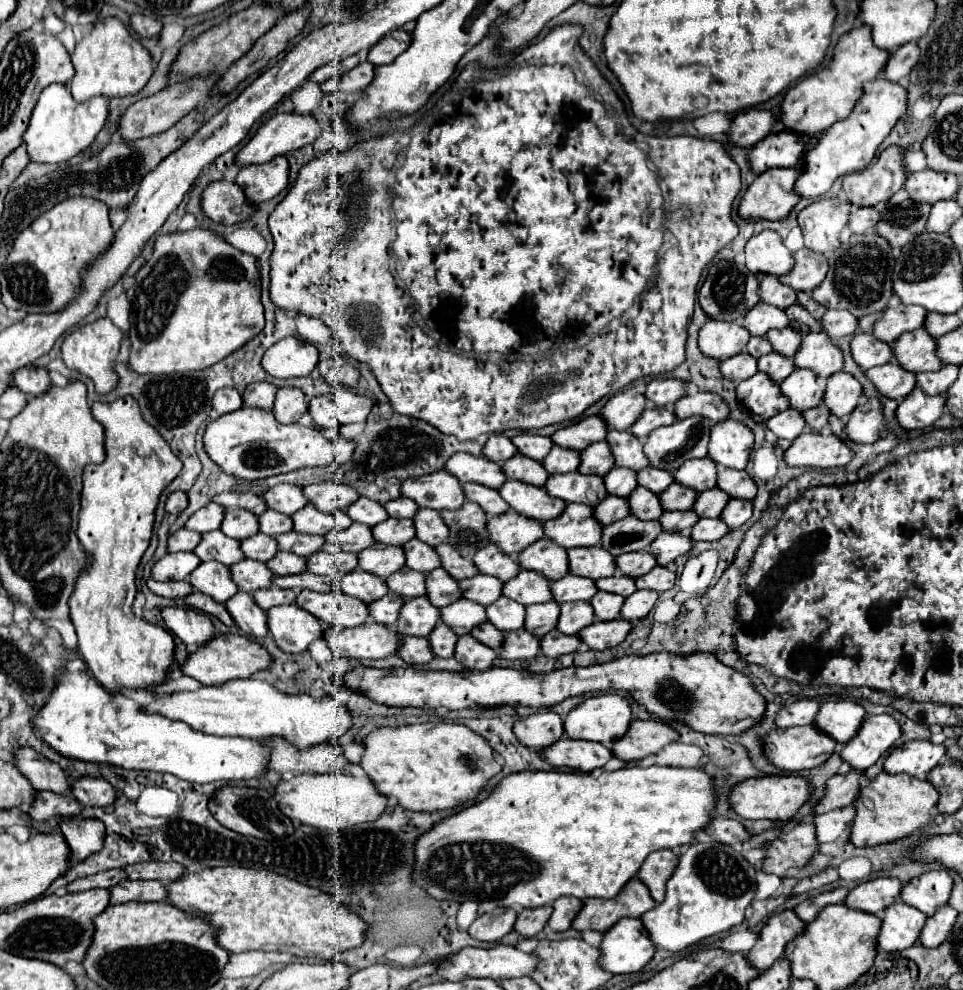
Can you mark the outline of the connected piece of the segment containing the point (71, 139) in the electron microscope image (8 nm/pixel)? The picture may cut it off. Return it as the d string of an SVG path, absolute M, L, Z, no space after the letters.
M63 84L47 86L41 92L37 106L33 108L27 132L23 134L23 144L27 146L31 162L65 162L83 152L89 144L93 144L95 136L103 128L107 118L107 104L109 100L101 96L77 104Z

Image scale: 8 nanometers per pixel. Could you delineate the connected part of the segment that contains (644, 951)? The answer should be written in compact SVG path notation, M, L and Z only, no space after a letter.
M623 918L603 934L599 966L611 974L641 970L653 958L653 944L639 918Z

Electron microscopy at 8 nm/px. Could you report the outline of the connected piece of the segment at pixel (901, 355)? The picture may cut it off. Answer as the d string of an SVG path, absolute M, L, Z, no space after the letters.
M925 328L905 332L893 344L893 352L897 362L915 374L943 368L943 362L937 356L937 340Z

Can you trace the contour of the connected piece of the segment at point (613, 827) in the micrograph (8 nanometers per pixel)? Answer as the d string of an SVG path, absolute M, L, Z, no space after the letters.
M653 764L647 768L633 766L633 768L621 768L615 772L601 772L601 774L577 774L577 772L557 772L557 770L517 772L515 776L503 778L485 800L475 802L469 808L465 808L453 816L443 818L439 824L435 824L435 828L431 828L431 832L427 832L415 840L415 864L413 864L413 872L411 872L413 878L411 880L413 880L413 884L423 888L435 900L495 902L497 906L503 906L503 908L547 906L553 900L557 900L559 896L575 896L581 900L589 898L589 896L613 898L621 892L621 888L627 884L627 880L631 880L637 874L643 860L651 852L663 850L663 848L675 848L681 844L691 844L693 832L703 830L711 822L709 812L713 808L715 808L713 780L703 768L697 768L697 766L695 768L671 768L671 766Z

